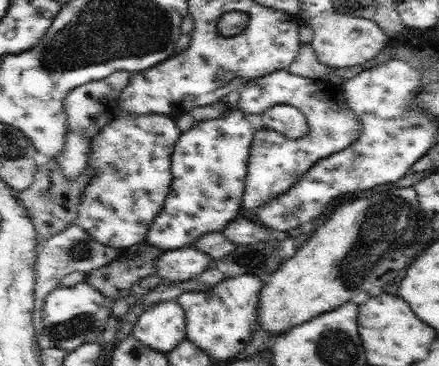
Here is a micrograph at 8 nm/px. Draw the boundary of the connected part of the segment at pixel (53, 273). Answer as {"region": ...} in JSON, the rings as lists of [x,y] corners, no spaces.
{"region":[[[77,222],[71,223],[65,230],[50,236],[44,240],[41,250],[38,251],[37,264],[35,269],[35,288],[33,300],[33,328],[37,345],[41,350],[54,347],[49,336],[45,336],[43,328],[43,307],[47,295],[56,288],[62,286],[63,279],[73,272],[90,272],[111,263],[122,252],[121,248],[115,248],[97,242],[88,232],[86,233]]]}

